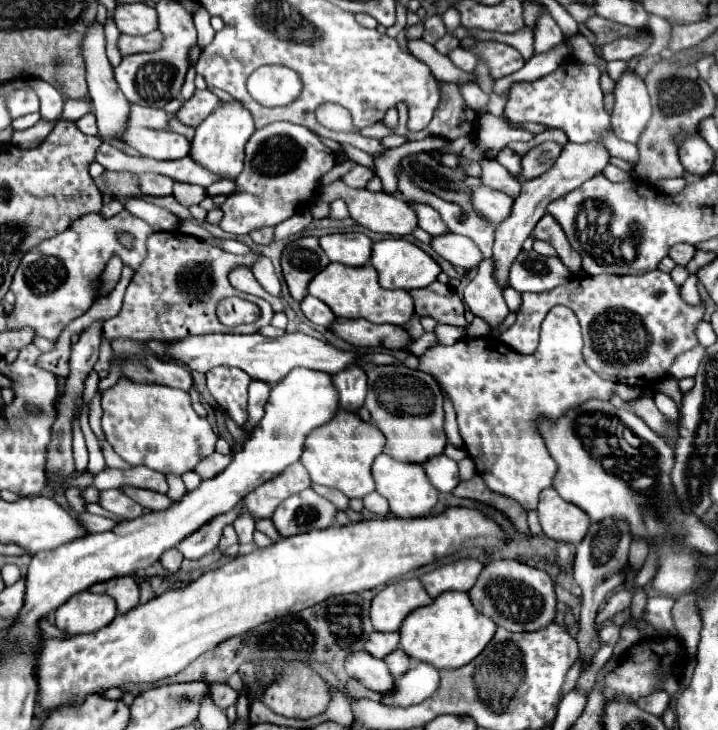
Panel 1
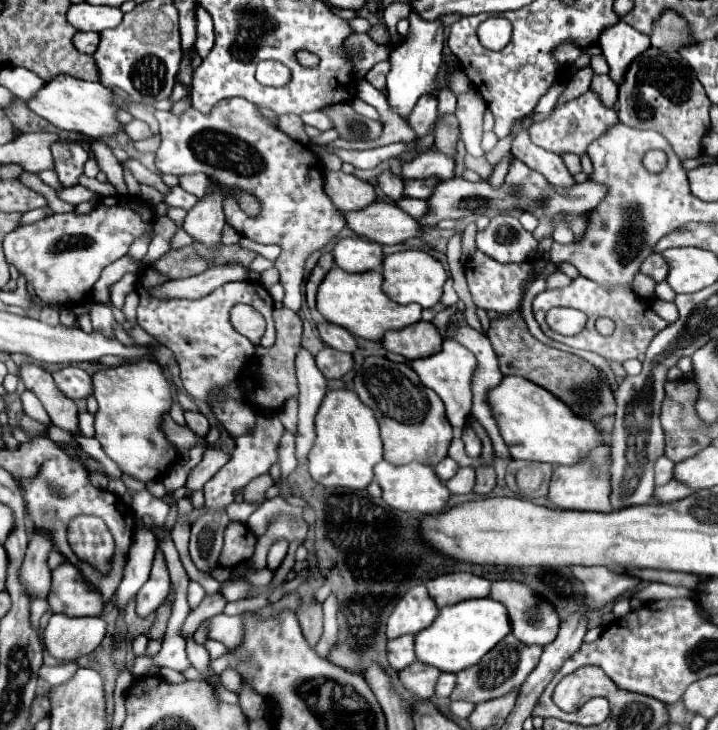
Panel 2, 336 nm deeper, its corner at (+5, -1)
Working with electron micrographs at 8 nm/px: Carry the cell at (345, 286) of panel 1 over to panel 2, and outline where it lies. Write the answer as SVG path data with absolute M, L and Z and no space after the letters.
M339 267L331 269L323 283L319 285L317 291L317 311L325 317L329 323L337 323L345 327L349 333L371 339L371 341L381 341L383 333L389 329L403 329L407 325L413 325L421 321L421 307L415 303L409 305L399 305L391 301L383 291L381 291L383 277L379 271L365 271L365 273L347 273Z

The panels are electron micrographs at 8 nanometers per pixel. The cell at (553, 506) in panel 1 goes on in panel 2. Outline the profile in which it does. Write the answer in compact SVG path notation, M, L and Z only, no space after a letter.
M607 447L595 449L595 453L589 455L587 461L573 465L573 467L557 467L553 471L551 483L549 483L549 493L547 499L557 507L565 511L595 511L595 513L609 513L609 463L611 463L611 453Z

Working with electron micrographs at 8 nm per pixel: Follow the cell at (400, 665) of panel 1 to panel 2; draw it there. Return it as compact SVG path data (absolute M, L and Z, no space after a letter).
M415 661L407 669L399 671L399 681L405 685L405 689L415 693L417 697L429 699L433 695L433 687L435 687L439 673L441 673L439 669L425 665L421 661Z

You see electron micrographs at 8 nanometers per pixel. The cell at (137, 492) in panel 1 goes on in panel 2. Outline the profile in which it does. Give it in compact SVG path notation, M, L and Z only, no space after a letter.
M23 365L21 379L25 387L33 391L37 399L43 403L53 425L65 429L71 435L83 435L79 429L79 419L77 419L79 415L77 405L55 387L51 373L43 371L37 365Z

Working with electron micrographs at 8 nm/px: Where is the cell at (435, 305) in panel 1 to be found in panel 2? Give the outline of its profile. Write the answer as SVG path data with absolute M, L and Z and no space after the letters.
M449 277L447 283L445 283L445 289L443 289L441 305L445 305L445 307L453 307L457 301L459 301L459 297L457 297L457 293L453 291L453 281L451 281L451 277Z

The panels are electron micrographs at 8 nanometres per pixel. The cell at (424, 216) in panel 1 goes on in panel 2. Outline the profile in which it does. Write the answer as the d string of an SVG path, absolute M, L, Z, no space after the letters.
M383 173L379 175L379 187L383 189L383 193L393 199L393 201L399 201L403 199L403 179L399 175L391 175L391 173Z

